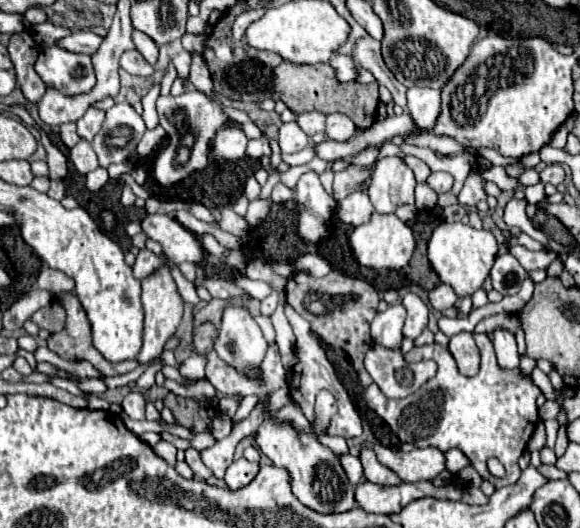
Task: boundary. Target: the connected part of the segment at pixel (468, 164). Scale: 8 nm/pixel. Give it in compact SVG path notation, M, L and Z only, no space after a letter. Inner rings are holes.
M456 153L456 155L448 157L448 159L436 159L436 157L432 155L430 167L432 167L432 171L448 171L448 173L454 177L452 193L458 195L460 189L462 189L462 185L464 185L464 179L468 177L468 173L470 173L470 169L472 169L472 163L474 163L474 161L476 161L476 159L474 159L472 155L468 155L468 153Z

